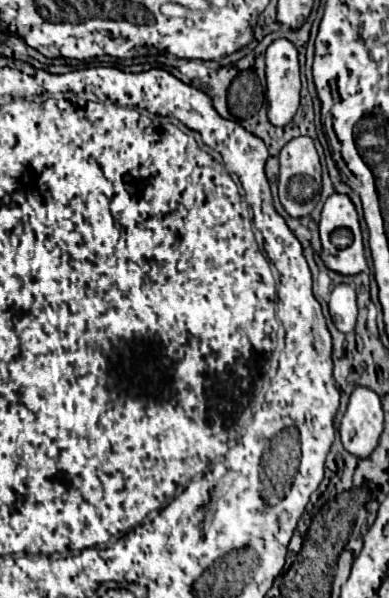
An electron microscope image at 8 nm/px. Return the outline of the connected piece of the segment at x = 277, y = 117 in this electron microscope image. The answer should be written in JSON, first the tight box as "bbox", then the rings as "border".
{"bbox":[265,38,299,126],"border":[[[277,38],[267,46],[265,64],[269,122],[285,126],[299,108],[299,52],[287,38]]]}

